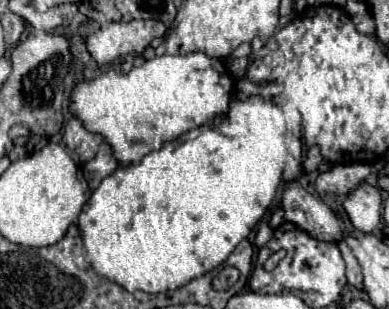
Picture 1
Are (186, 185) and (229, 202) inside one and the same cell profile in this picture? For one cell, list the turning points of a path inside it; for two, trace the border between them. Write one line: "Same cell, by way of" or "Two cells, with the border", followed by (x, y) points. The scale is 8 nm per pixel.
Same cell, by way of (218, 202)

